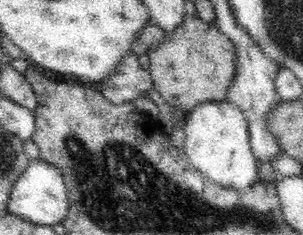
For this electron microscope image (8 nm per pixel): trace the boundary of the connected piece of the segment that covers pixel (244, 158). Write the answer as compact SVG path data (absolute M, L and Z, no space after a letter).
M227 100L201 103L188 113L184 151L190 163L210 182L225 189L247 190L258 179L258 160L252 152L249 125L243 113Z

